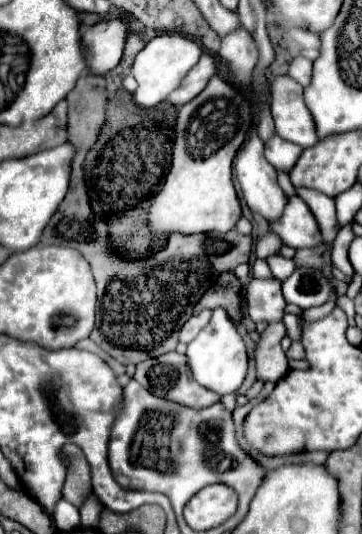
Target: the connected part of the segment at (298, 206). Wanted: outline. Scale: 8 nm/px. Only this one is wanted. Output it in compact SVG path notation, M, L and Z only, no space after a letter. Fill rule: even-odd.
M293 196L285 206L283 218L271 224L271 230L281 236L281 240L291 248L317 248L323 244L319 224L315 216L309 212L307 204Z

